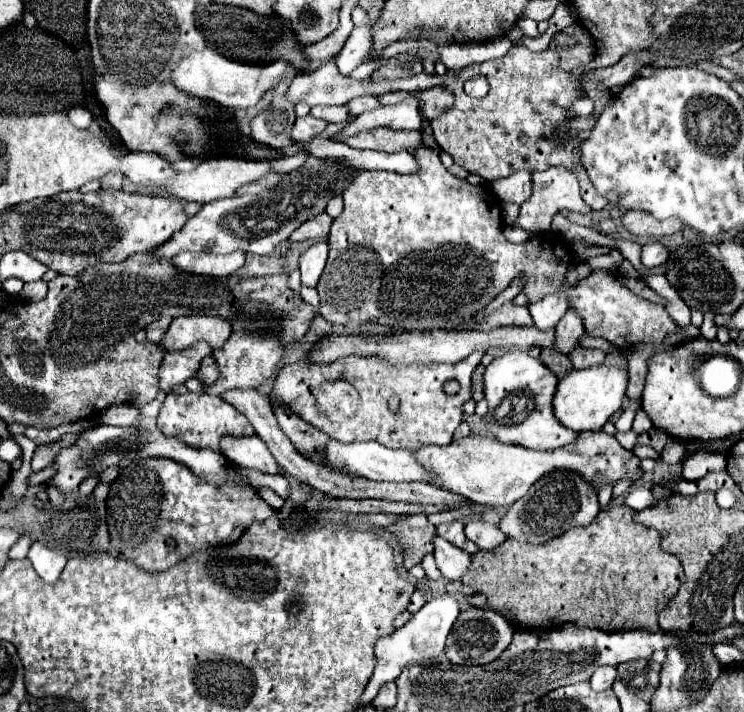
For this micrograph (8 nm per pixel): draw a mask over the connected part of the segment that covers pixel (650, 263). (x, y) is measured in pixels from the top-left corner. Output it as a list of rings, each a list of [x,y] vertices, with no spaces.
[[[649,242],[649,244],[643,244],[643,250],[641,250],[641,262],[645,268],[657,268],[661,264],[665,264],[667,260],[667,248],[659,242]]]

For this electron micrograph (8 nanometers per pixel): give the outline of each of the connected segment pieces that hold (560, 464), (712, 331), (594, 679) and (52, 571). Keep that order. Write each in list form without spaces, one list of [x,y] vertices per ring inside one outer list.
[[[581,432],[575,442],[555,448],[555,450],[529,450],[517,444],[501,444],[493,440],[493,436],[483,434],[469,434],[461,440],[453,440],[447,446],[425,446],[415,452],[415,458],[425,466],[429,474],[433,474],[435,486],[457,492],[469,498],[475,504],[489,504],[489,506],[509,506],[519,500],[533,482],[537,482],[543,474],[565,468],[573,470],[587,480],[593,480],[593,486],[599,490],[607,482],[617,482],[625,476],[637,480],[643,472],[639,470],[639,458],[617,444],[613,436],[605,432]]]
[[[705,314],[705,320],[703,320],[703,324],[701,324],[701,338],[705,338],[705,340],[715,340],[717,338],[717,326],[715,326],[715,322],[713,322],[713,314]]]
[[[611,666],[597,668],[597,670],[593,672],[593,676],[591,676],[591,688],[593,688],[595,692],[607,690],[607,688],[613,686],[615,676],[617,676],[617,672],[615,672],[615,668],[611,668]]]
[[[35,542],[29,550],[29,556],[27,556],[35,568],[35,572],[45,580],[45,582],[55,582],[65,564],[67,564],[67,556],[61,552],[61,550],[51,550],[39,542]]]

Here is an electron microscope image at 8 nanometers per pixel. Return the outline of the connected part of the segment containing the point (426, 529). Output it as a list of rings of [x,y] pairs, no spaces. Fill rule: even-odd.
[[[425,514],[405,516],[403,520],[399,520],[399,524],[387,526],[387,530],[399,536],[399,540],[403,544],[403,550],[411,550],[411,548],[429,550],[431,548],[431,538],[435,534],[435,526],[427,520]]]

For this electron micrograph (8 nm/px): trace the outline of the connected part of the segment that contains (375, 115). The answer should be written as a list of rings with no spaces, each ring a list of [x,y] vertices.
[[[409,94],[403,102],[393,104],[393,106],[379,106],[371,112],[359,114],[355,120],[351,120],[345,130],[341,132],[343,136],[353,136],[357,132],[369,132],[379,126],[387,126],[393,130],[419,130],[421,128],[421,116],[419,116],[419,104],[417,96]]]

